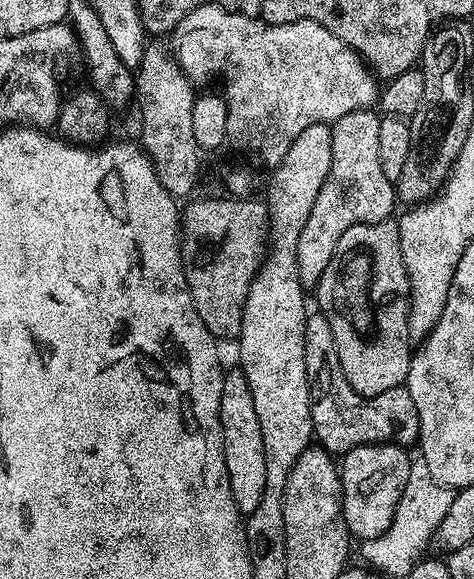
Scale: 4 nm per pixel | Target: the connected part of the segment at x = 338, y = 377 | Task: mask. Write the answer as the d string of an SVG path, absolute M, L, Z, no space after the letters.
M309 313L305 317L305 328L303 329L303 353L305 354L305 364L307 365L307 377L309 378L309 400L313 402L311 405L311 421L313 422L313 433L316 442L324 447L326 451L334 456L344 456L346 451L352 447L362 447L365 443L396 443L398 445L416 444L419 440L419 413L415 409L415 401L411 401L411 393L405 386L399 386L395 389L387 389L387 393L379 393L375 397L363 397L359 393L355 393L355 389L351 389L349 382L345 380L343 369L339 365L339 353L335 345L335 337L331 337L331 321L327 321L327 317L320 313Z

